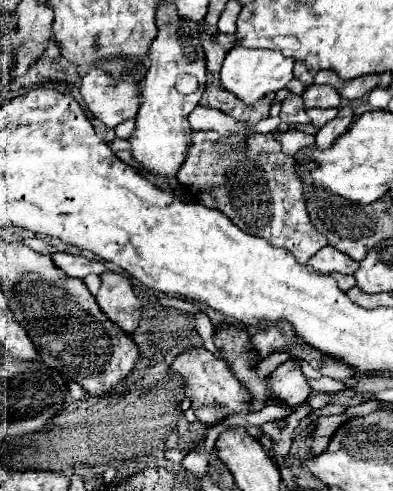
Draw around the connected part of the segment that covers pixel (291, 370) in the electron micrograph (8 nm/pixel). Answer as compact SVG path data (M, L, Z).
M292 361L278 365L276 371L270 373L270 377L266 379L266 385L274 401L284 405L298 405L306 401L308 393L312 391L306 383L306 377Z

